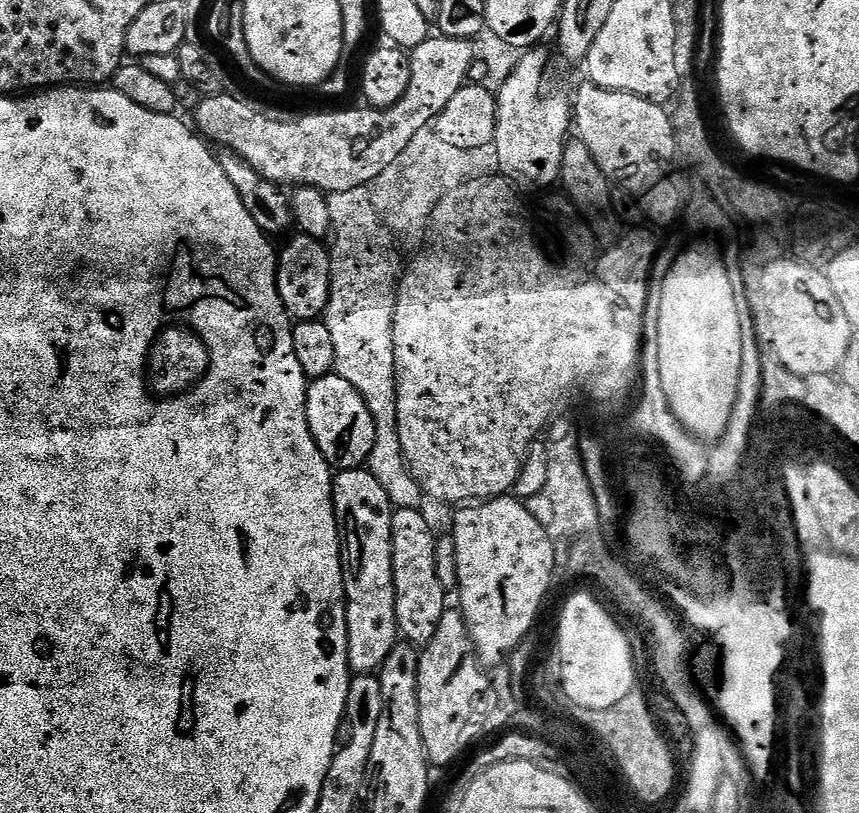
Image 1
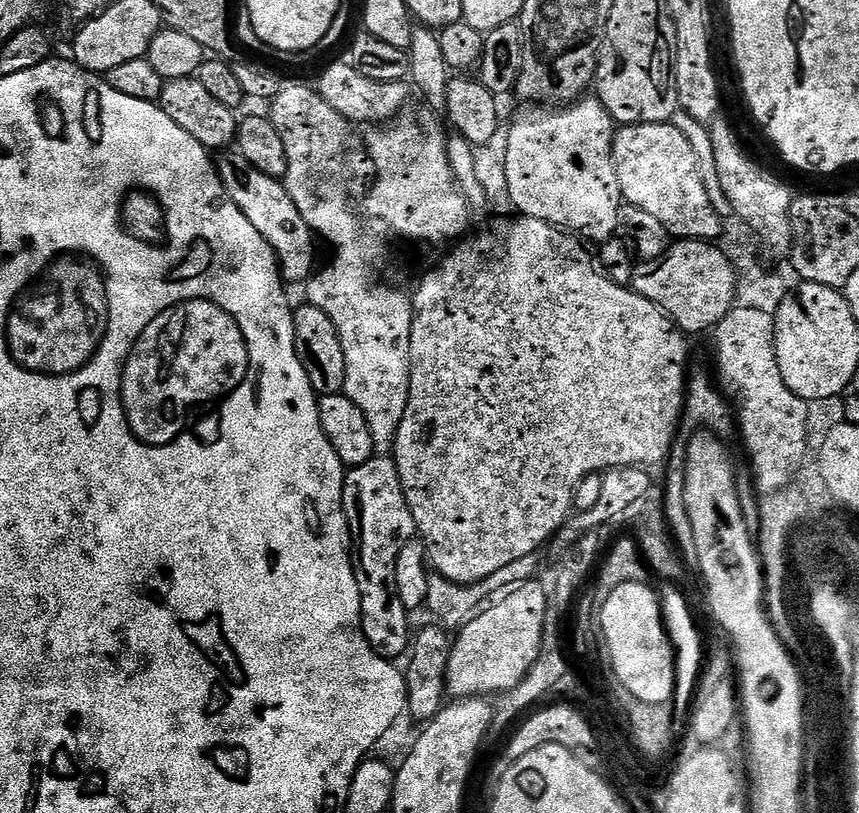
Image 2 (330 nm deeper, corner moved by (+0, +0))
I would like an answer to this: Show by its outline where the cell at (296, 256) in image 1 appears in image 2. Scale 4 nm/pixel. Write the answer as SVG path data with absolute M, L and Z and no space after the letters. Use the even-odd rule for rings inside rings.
M224 150L219 153L215 161L216 173L230 198L250 218L254 230L262 234L276 251L276 259L280 261L280 274L289 285L303 285L317 271L316 243L312 227L302 218L298 206L290 198L283 183L270 174L262 174L238 150ZM220 156L220 160L219 160Z

